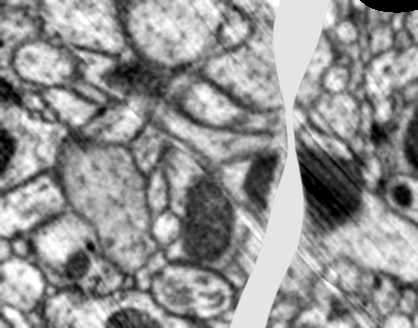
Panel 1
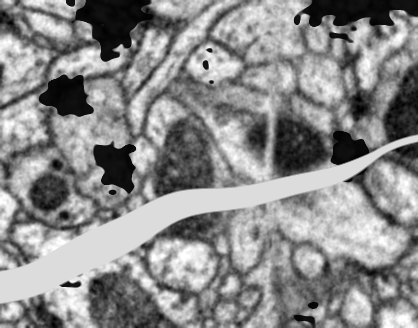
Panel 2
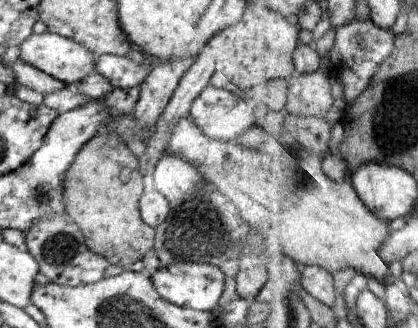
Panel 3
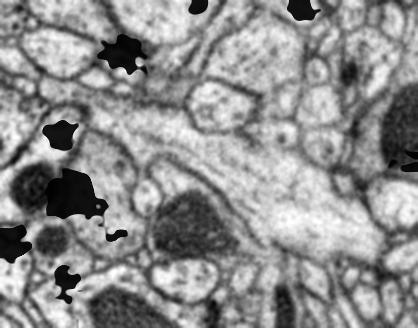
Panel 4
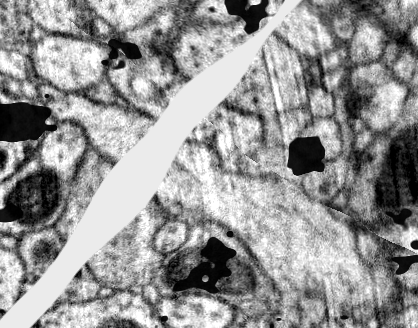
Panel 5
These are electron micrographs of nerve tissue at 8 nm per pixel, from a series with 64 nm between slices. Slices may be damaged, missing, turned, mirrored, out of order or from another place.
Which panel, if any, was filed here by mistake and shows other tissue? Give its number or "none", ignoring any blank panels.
none

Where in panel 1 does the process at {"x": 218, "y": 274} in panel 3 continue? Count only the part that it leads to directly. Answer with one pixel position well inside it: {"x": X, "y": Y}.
{"x": 185, "y": 290}

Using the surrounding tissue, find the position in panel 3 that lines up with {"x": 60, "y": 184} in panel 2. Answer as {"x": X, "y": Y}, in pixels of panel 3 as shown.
{"x": 72, "y": 240}

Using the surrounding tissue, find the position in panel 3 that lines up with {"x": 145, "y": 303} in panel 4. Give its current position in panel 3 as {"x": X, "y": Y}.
{"x": 153, "y": 312}

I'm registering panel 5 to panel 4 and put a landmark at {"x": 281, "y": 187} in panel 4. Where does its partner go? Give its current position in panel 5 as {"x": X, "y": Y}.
{"x": 302, "y": 234}

